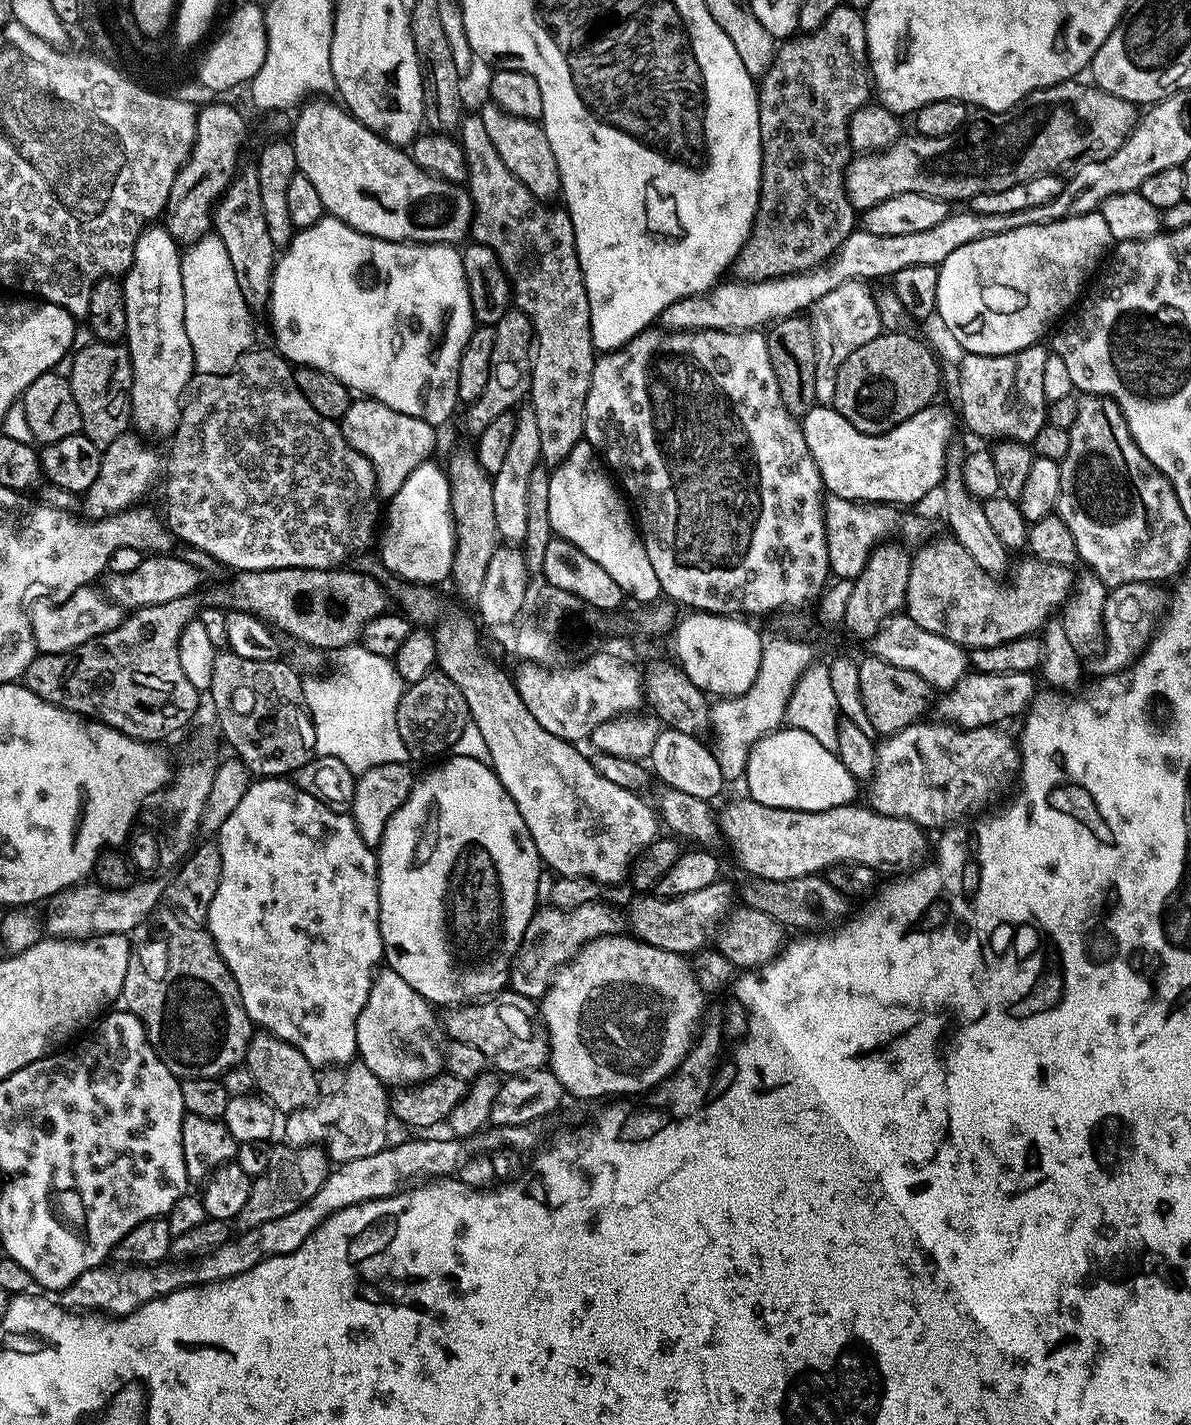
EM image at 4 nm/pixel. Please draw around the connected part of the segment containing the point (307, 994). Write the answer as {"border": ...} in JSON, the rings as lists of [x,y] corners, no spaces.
{"border":[[[288,778],[253,779],[245,794],[242,795],[241,802],[222,822],[214,843],[220,850],[222,874],[218,882],[218,890],[214,894],[214,902],[210,902],[210,910],[206,917],[206,931],[211,934],[212,941],[216,943],[218,954],[226,962],[234,982],[238,982],[242,1006],[246,1010],[249,1021],[257,1029],[268,1032],[279,1040],[285,1040],[290,1046],[300,1050],[317,1069],[324,1070],[329,1066],[353,1063],[357,1055],[358,1014],[362,1014],[362,1006],[366,1006],[372,977],[376,975],[378,965],[384,958],[380,933],[380,879],[376,876],[377,853],[366,842],[362,842],[362,834],[358,834],[358,826],[349,813],[330,810],[330,806],[318,802],[314,794],[306,794],[306,790],[302,790]]]}

